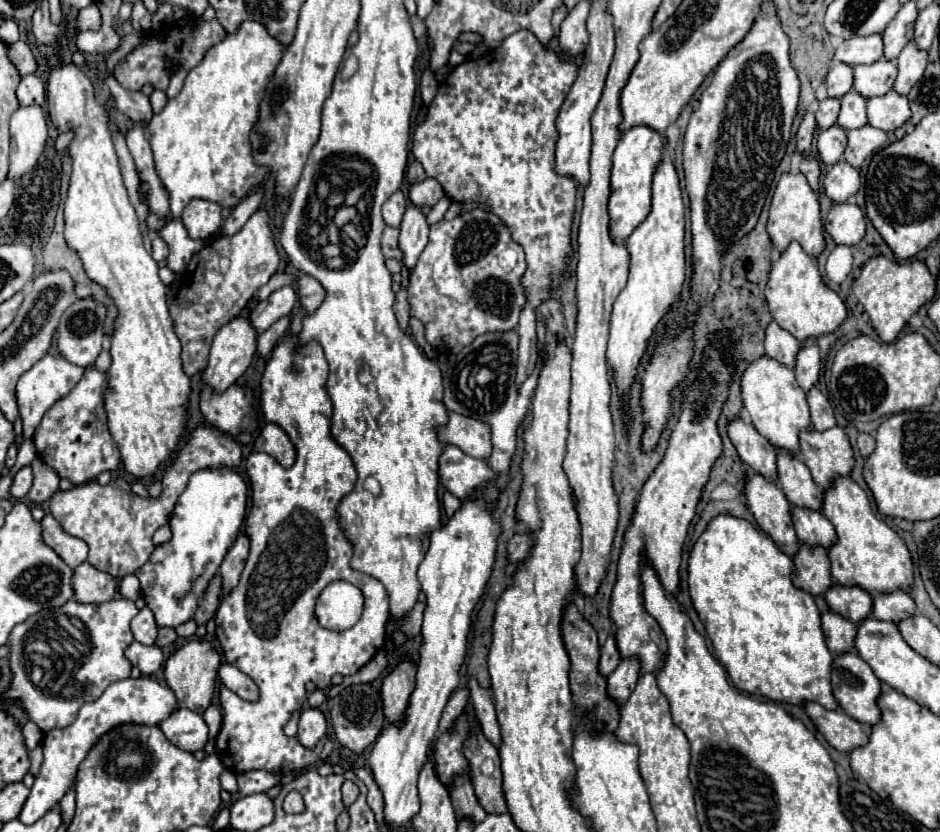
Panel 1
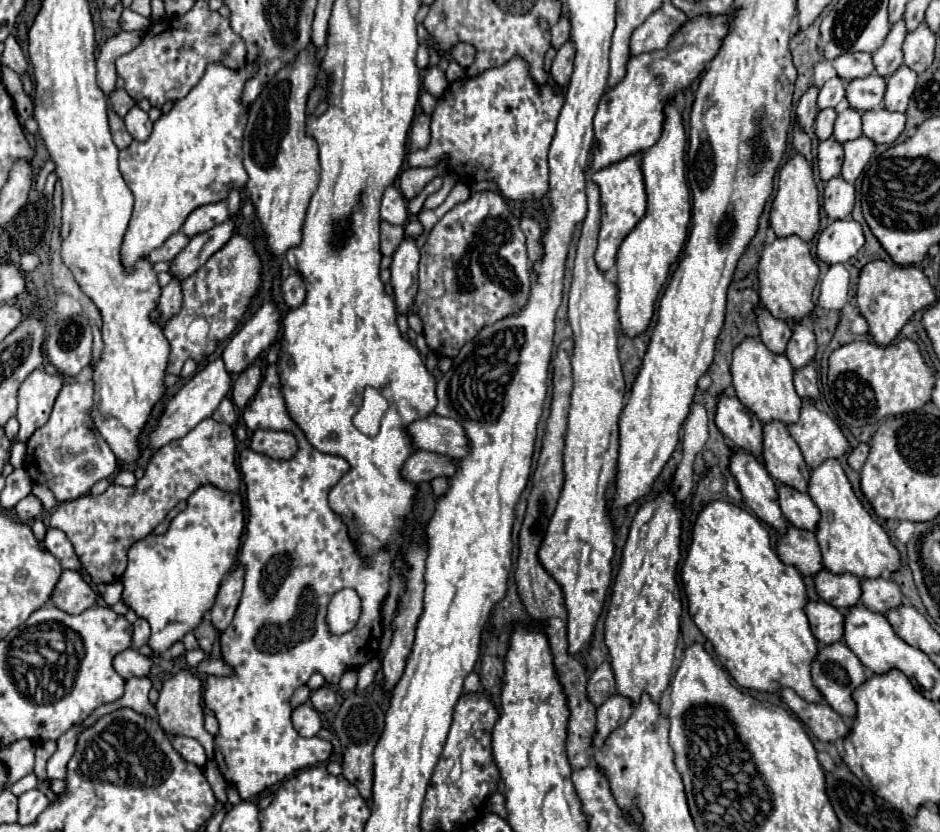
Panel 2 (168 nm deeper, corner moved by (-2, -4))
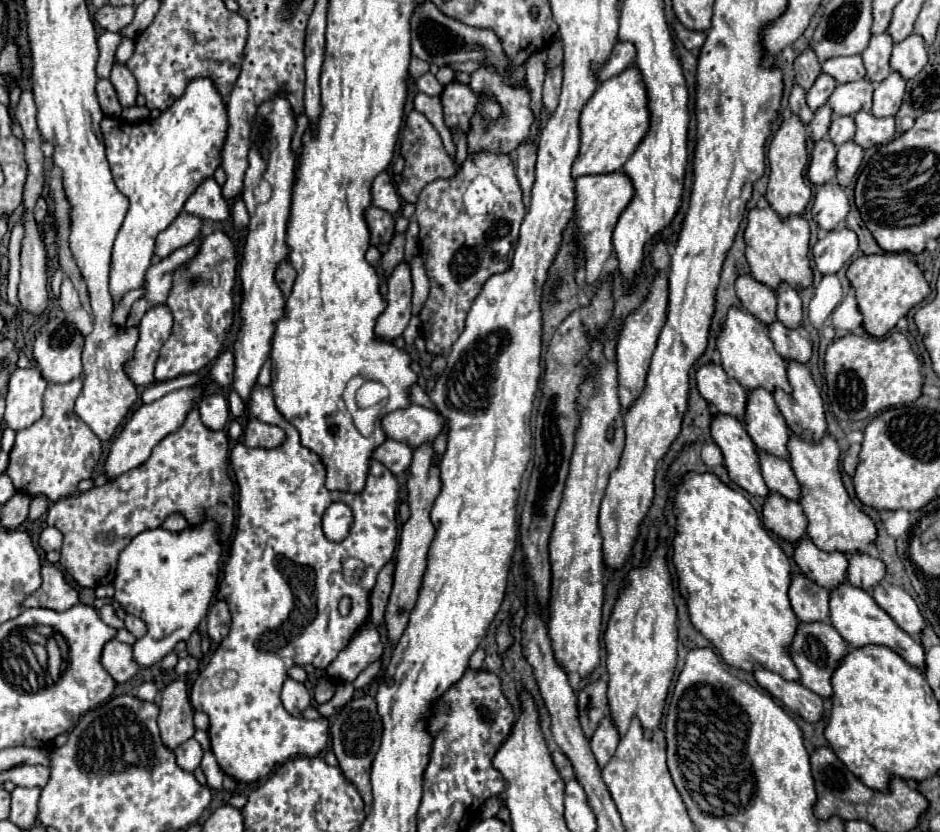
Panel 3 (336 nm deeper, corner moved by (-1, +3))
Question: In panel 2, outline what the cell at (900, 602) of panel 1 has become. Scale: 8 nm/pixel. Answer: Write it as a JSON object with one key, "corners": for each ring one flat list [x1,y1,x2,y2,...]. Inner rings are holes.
{"corners":[[879,576,879,578,863,578,861,580,861,598,859,600,869,610,885,614,889,608,895,608,897,604,901,604,903,596,891,578]]}

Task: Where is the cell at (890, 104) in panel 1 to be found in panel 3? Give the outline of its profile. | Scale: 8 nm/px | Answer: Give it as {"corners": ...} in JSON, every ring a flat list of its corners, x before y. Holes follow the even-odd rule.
{"corners":[[860,111,860,113,856,113,854,121,856,121,854,141,864,149,868,149,872,145,888,143,896,133,894,117,876,117,874,113]]}

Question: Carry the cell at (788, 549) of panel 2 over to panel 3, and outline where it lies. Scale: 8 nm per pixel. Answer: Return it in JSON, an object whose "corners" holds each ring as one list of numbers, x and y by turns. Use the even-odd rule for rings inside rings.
{"corners":[[770,493,764,501,764,527,774,535,798,543,806,535,808,521,804,521,804,511,800,503,788,501,778,493]]}

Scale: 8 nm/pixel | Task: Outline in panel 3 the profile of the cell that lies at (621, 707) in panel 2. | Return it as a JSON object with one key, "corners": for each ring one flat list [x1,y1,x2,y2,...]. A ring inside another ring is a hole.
{"corners":[[608,713,608,715,600,721,596,733,594,733,592,739,590,739,592,753,594,753,594,757,596,757,596,761,598,761,600,767,604,767,604,765,608,763,608,759,612,757,618,741,620,741,620,733,618,733,618,729,616,729,616,721,614,721,614,717]]}

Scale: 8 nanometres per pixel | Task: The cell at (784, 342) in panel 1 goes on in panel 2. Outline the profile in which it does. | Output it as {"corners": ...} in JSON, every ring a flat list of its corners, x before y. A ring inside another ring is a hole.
{"corners":[[761,304,755,308,757,314,757,326,761,330,761,342,777,354,785,352,785,340,789,340,789,324,785,320,773,318,771,312,767,308,763,308]]}

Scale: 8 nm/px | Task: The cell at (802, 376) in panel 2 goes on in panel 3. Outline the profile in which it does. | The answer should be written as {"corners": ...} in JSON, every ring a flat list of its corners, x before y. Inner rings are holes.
{"corners":[[780,321,768,327,768,335,776,347,776,351,786,359,786,361,798,361,802,365,808,365,812,357,812,345,808,339,800,335,796,329,786,329]]}

